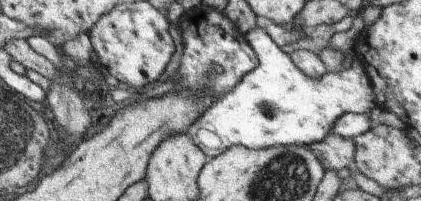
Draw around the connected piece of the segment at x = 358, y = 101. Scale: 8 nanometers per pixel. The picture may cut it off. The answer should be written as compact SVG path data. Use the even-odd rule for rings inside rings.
M261 27L244 36L257 55L258 66L231 91L219 96L186 131L209 159L233 145L258 150L319 143L346 113L367 115L375 109L375 93L361 62L353 62L350 69L326 71L315 79L293 63L289 48L279 47Z

